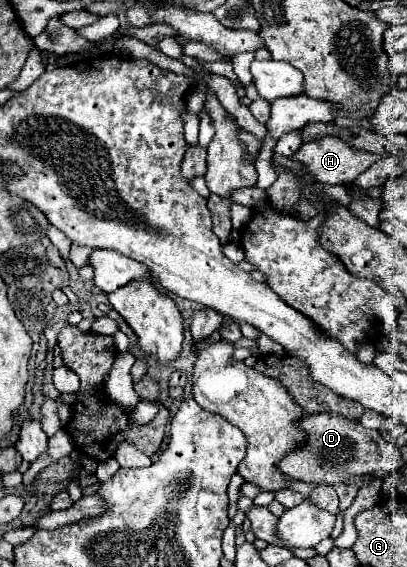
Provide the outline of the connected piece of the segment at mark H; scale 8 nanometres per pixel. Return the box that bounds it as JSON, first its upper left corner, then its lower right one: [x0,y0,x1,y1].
[292,136,378,184]

